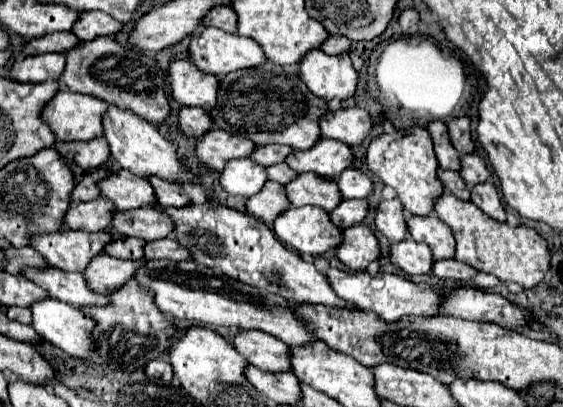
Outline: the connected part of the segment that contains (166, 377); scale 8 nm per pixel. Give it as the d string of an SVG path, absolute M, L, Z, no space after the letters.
M152 360L146 364L146 376L160 378L162 382L170 382L172 380L172 366L164 360Z

